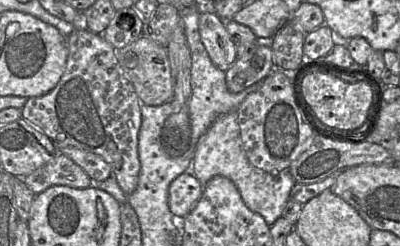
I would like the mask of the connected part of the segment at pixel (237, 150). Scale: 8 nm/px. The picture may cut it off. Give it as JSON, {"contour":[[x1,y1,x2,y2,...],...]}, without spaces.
{"contour":[[237,110,218,117,200,138,194,150,191,172,202,185,206,185,216,176,223,176,231,180,237,187,245,205,251,211,261,215,268,226,273,225,282,216,291,190,296,184,289,169,271,174,254,167,249,162,241,140]]}

